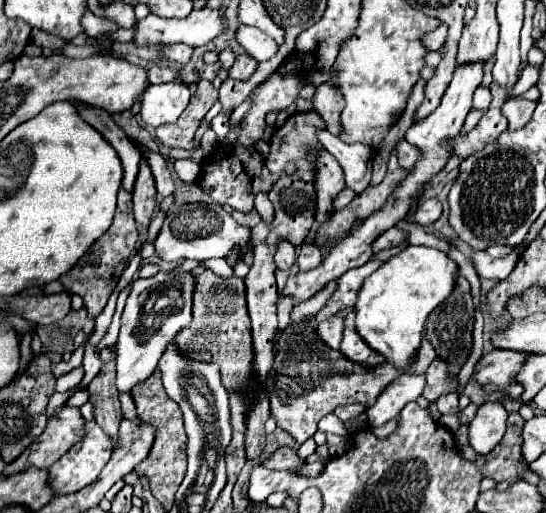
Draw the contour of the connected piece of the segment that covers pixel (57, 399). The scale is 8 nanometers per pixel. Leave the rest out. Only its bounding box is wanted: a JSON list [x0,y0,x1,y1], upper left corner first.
[46,385,79,418]

